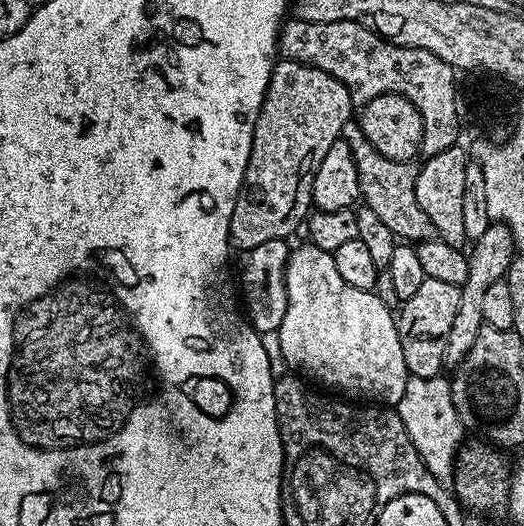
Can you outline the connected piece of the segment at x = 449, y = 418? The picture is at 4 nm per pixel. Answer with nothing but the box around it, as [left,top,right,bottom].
[396,375,463,485]

